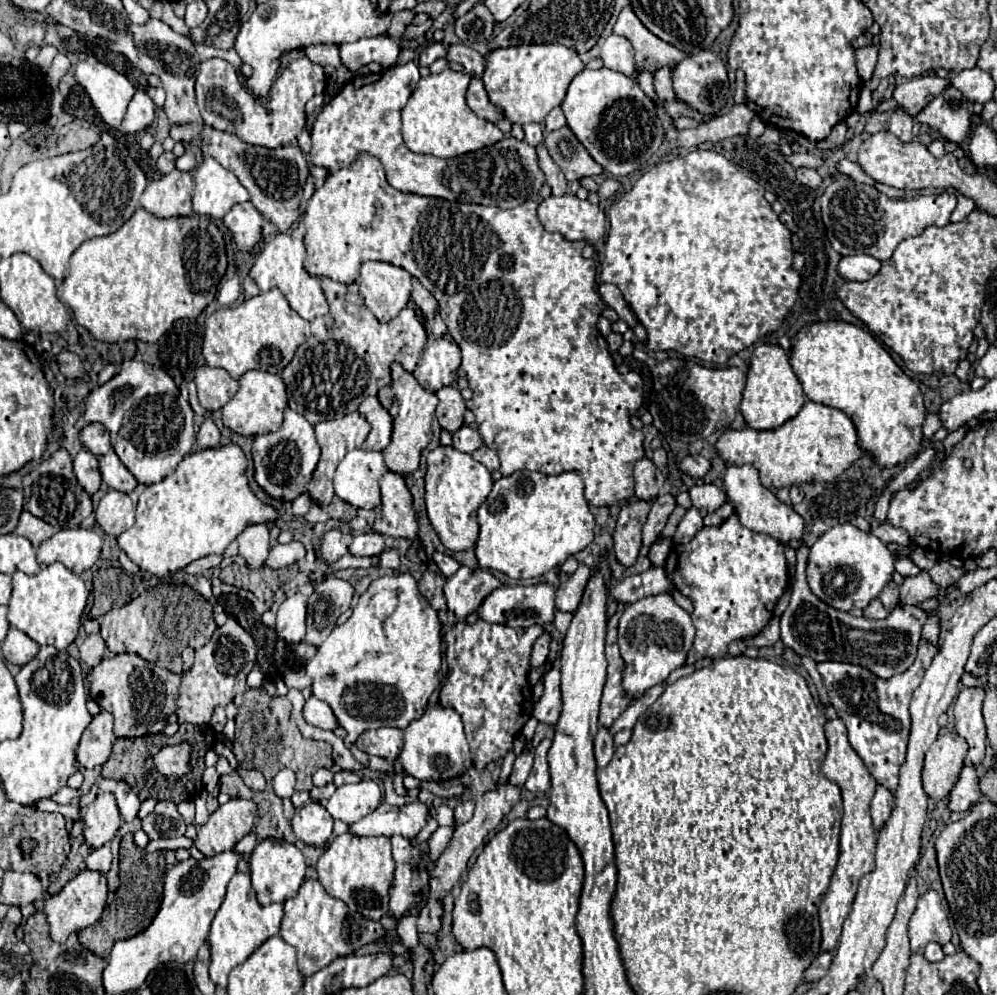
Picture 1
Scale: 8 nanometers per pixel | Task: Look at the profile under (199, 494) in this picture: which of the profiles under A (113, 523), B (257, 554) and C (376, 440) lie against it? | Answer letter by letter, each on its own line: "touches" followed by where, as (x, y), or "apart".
A: touches (132, 525)
B: touches (249, 524)
C: apart

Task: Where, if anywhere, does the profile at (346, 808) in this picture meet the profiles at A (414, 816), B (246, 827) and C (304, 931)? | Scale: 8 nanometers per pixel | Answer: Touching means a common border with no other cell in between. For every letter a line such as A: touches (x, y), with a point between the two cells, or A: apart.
A: touches (367, 814)
B: apart
C: apart

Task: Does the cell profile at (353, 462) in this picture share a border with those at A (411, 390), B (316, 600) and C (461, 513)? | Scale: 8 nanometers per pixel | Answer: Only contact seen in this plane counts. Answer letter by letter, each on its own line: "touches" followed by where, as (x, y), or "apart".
A: touches (384, 460)
B: apart
C: apart

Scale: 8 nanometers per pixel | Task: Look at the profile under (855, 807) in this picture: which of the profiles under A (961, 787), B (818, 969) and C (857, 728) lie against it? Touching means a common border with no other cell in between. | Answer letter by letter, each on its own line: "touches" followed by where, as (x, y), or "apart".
A: apart
B: touches (826, 950)
C: touches (856, 751)

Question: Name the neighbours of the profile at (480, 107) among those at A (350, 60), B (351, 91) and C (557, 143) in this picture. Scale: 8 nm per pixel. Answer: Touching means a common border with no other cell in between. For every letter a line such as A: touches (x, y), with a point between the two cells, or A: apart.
A: apart
B: apart
C: apart

